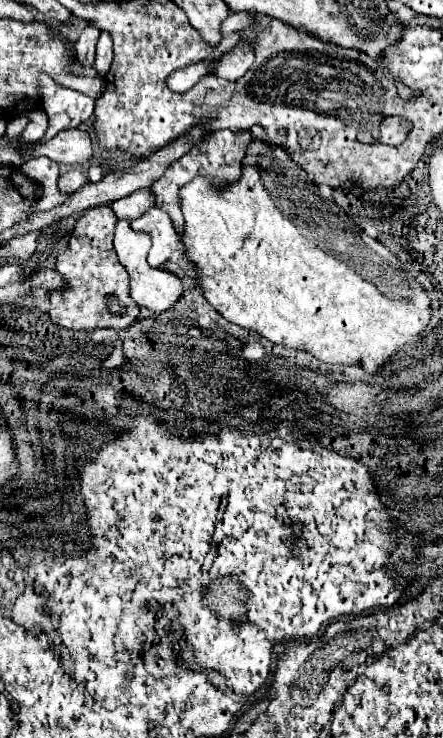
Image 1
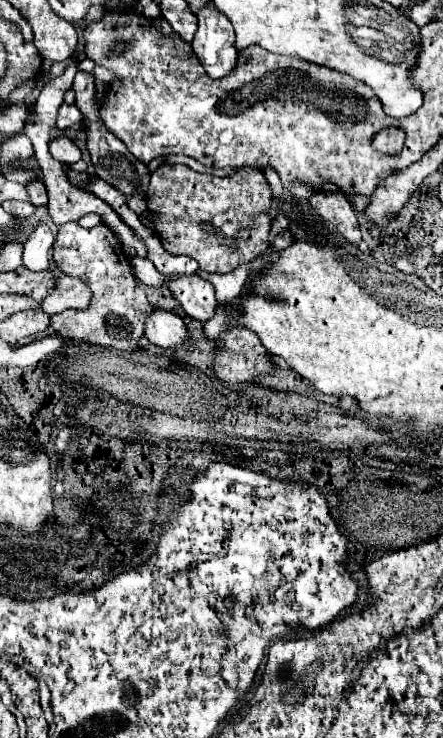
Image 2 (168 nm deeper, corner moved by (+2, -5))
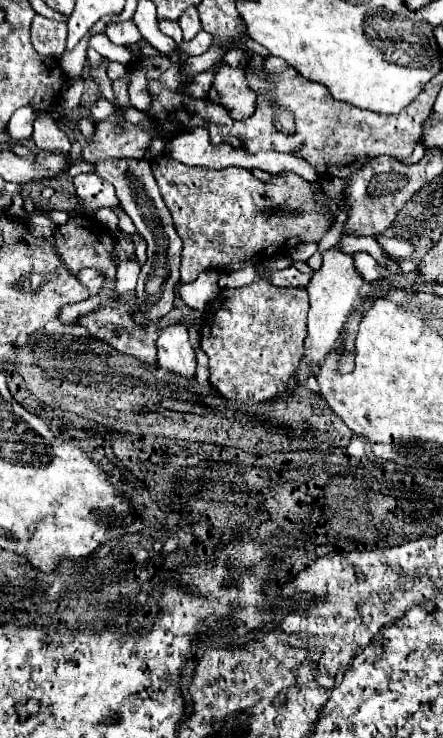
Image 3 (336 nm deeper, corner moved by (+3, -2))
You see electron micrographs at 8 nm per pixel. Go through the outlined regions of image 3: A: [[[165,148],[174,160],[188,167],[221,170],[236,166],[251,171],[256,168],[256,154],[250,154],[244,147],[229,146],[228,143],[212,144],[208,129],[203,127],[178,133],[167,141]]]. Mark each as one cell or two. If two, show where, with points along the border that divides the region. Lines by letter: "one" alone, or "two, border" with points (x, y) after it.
A: one

